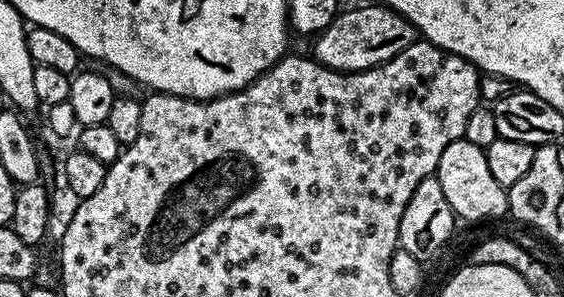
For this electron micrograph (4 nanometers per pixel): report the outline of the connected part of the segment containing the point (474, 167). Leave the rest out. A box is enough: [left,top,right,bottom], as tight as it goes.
[435,138,509,220]

